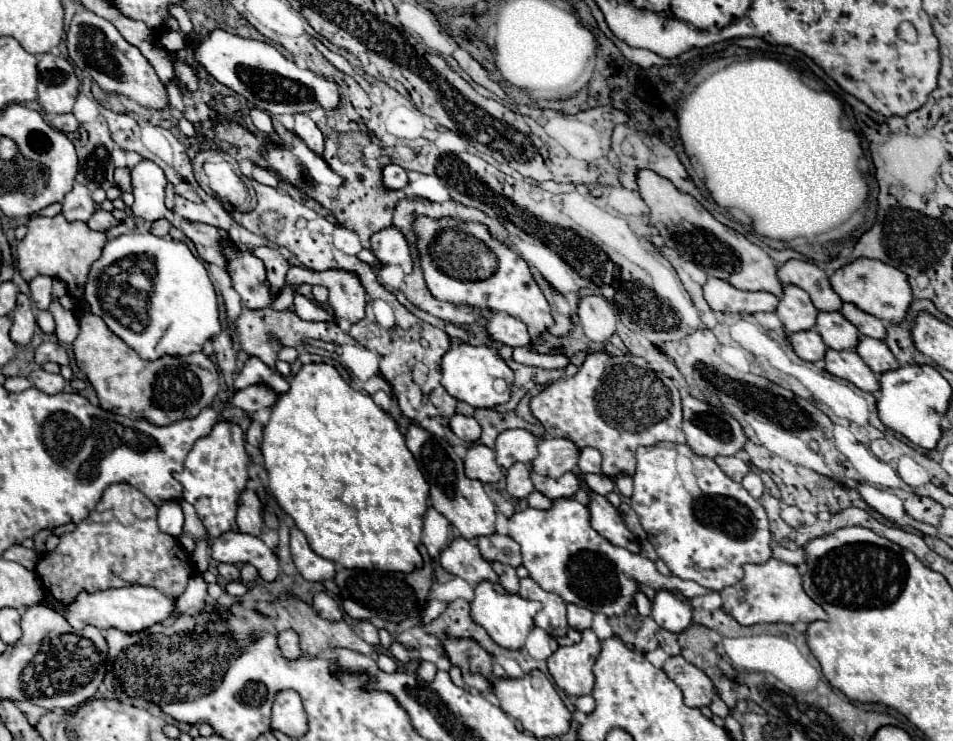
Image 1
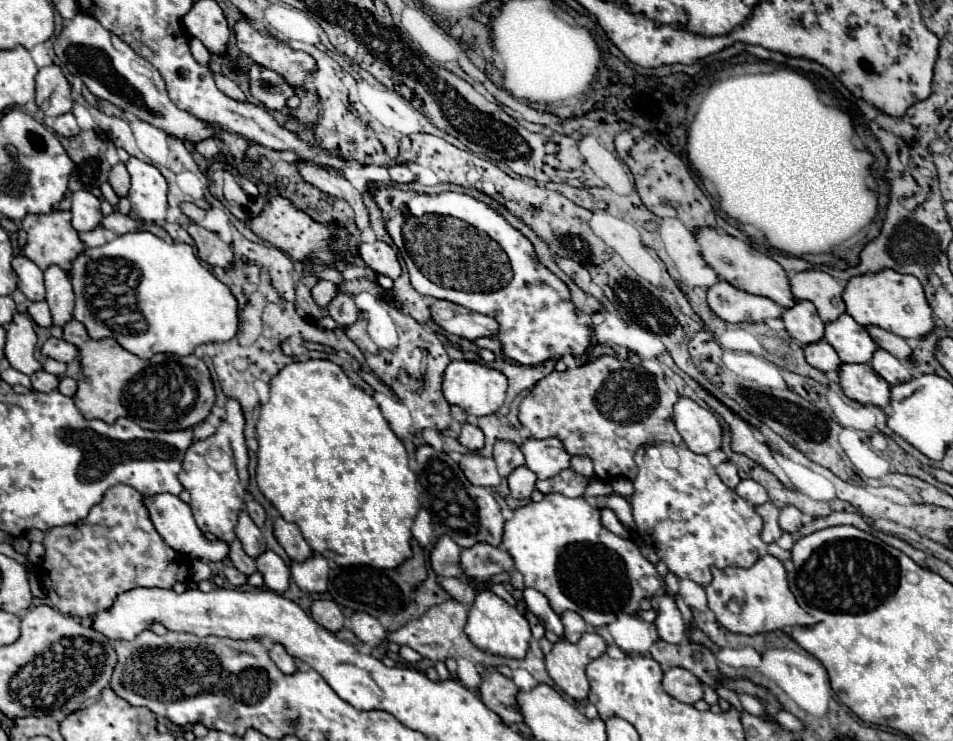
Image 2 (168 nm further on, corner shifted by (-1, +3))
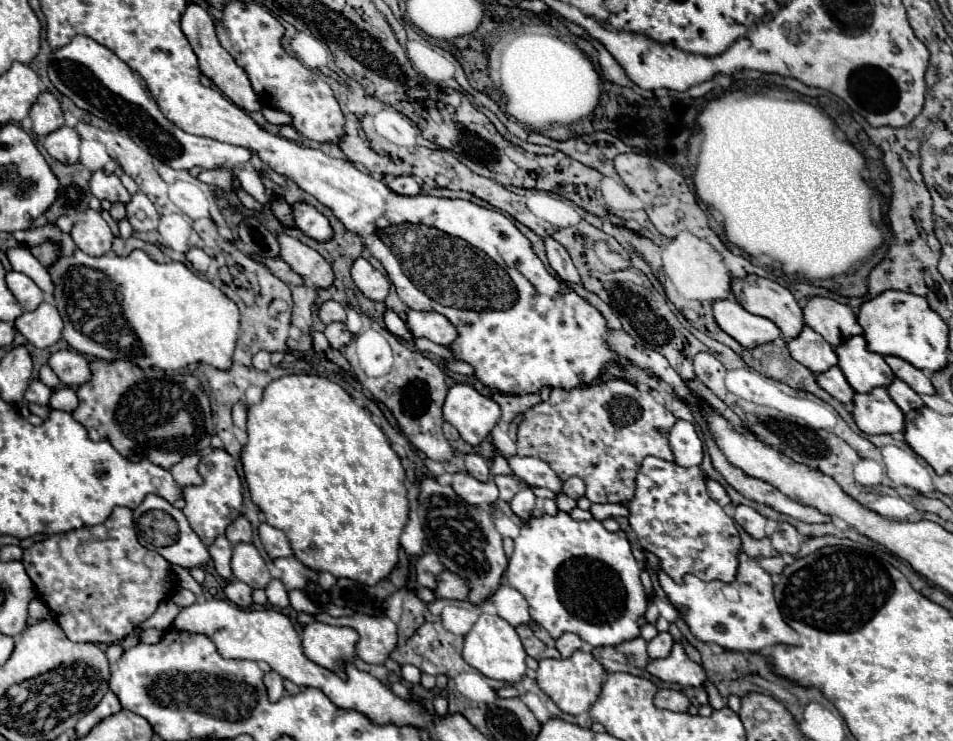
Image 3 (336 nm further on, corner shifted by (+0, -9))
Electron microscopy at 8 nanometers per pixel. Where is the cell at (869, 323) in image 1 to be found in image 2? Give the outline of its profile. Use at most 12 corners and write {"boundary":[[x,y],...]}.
{"boundary":[[866,326],[870,338],[880,348],[896,358],[908,360],[910,342],[882,330],[880,326]]}

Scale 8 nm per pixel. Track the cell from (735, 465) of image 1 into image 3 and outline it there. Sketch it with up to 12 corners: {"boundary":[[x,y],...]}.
{"boundary":[[707,480],[707,494],[721,508],[731,504],[725,488]]}

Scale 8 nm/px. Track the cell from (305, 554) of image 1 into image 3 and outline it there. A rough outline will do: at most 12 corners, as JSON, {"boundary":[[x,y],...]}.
{"boundary":[[269,524],[259,538],[269,558],[291,556],[285,534]]}

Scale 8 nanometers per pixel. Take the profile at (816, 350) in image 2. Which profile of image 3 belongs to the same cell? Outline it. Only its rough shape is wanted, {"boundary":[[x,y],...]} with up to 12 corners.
{"boundary":[[837,366],[817,376],[835,400],[853,402],[855,390]]}

